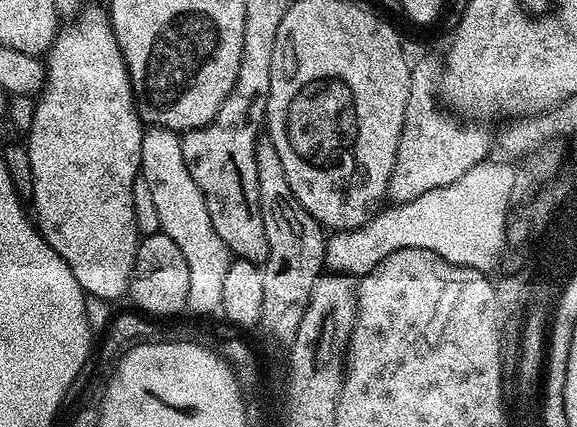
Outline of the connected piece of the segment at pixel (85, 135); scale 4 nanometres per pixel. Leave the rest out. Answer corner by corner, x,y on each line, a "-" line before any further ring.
85,7
71,22
65,23
68,24
65,28
63,25
57,31
56,40
46,53
44,87
38,93
32,126
26,132
26,136
28,136
26,147
32,171
32,191
30,193
32,204
30,200
30,208
34,213
34,223
39,228
40,233
44,235
45,242
68,263
74,278
78,278
85,294
89,297
116,302
120,295
123,297
127,293
128,283
132,280
132,268
136,265
138,233
134,218
134,206
132,205
132,191
134,190
134,182
140,176
140,151
142,150
145,129
142,127
142,116
134,100
132,104
132,99
134,99
132,80
128,77
128,67
124,61
120,43
116,41
109,13
105,9
103,12
100,8
87,8

